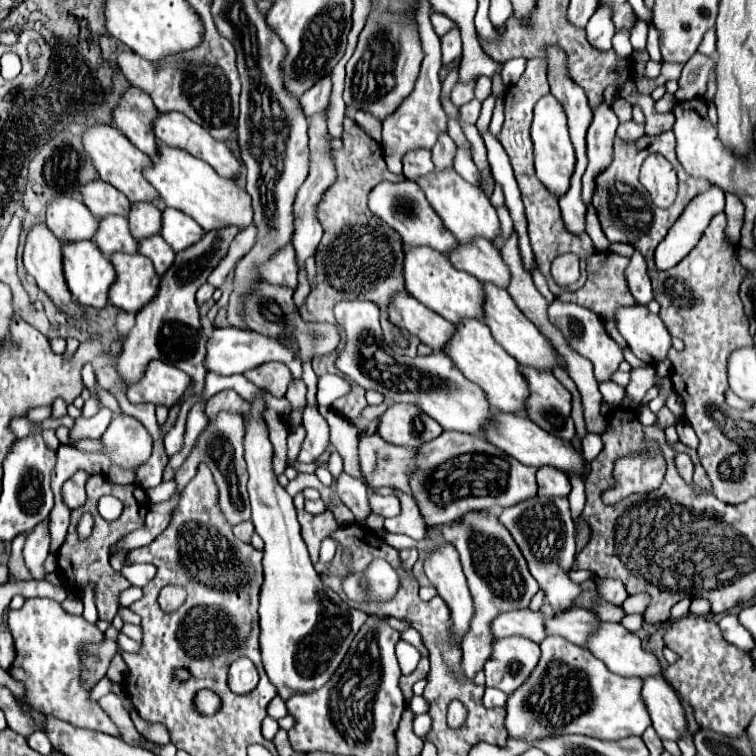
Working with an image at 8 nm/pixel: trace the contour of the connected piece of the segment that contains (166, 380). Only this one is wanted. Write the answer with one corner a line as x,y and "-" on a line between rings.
153,360
143,378
127,388
127,398
133,404
151,402
155,406
173,408
181,402
189,384
191,378
185,372
161,360

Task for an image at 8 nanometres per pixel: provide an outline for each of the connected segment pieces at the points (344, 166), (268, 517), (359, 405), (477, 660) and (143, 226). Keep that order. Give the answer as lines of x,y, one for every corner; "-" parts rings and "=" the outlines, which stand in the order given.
345,118
343,150
335,150
333,158
337,166
337,182
325,192
317,212
325,230
321,246
325,246
327,250
327,264
317,264
315,288
307,296
305,304
301,306
301,316
303,320
309,322
335,322
333,306
337,302
355,300
355,298
371,300
381,308
383,334
391,342
391,338
399,330
389,322
387,306
393,294
405,292
405,278
403,278
405,250
401,236
393,228
387,228
375,214
369,212
367,196
375,184
383,180
399,182
403,174
397,176
387,170
381,144
377,144
371,136
365,136
365,132
361,132
357,122
351,118
=
255,398
251,402
251,412
245,416
243,436
253,524
255,532
265,542
265,582
259,604
261,656
265,672
271,684
277,688
277,694
283,700
289,700
289,696
309,694
321,688
333,676
367,616
365,612
347,606
331,588
327,590
321,576
313,568
307,546
299,532
293,498
281,488
271,466
273,446
269,442
263,410
265,402
=
351,384
351,386
353,386
353,392
343,398
337,398
331,404
331,408
335,414
353,422
361,414
361,410
367,406
367,400
365,400
365,390
361,386
357,386
357,384
=
489,510
467,512
467,516
461,516
455,524
445,524
443,540
451,542
457,548
461,556
461,566
463,566
463,572
467,576
467,584
473,596
475,614
469,624
469,632
465,634
465,640
461,642
461,648
463,648
461,668
467,678
473,678
479,670
483,670
485,660
491,656
491,650
493,650
491,646
495,640
491,632
491,622
495,620
495,616
509,610
527,608
529,600
537,594
539,584
529,574
527,562
523,554
519,552
515,540
511,538
509,530
=
133,204
129,214
129,226
135,240
145,240
161,232
161,210
153,204

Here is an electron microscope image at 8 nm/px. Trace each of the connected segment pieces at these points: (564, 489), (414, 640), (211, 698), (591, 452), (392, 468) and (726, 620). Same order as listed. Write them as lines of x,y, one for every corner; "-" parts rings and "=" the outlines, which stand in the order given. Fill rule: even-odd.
543,466
537,470
537,484
539,484
541,496
565,496
567,498
571,492
569,478
561,470
549,468
549,466
=
409,628
409,630
405,630
403,634
401,634
401,638
403,640
407,640
409,644
413,644
423,656
429,656
429,652
427,652
427,648
425,648
425,644
423,644
423,640
421,640
421,634
415,630
415,628
=
201,690
197,696
195,696
195,706
199,712
203,714
215,714
217,708
221,706
221,700
215,692
209,692
209,690
=
588,433
582,441
583,457
591,462
603,449
603,441
598,434
=
379,434
363,436
359,442
361,470
371,488
399,488
411,494
409,472
415,468
415,450
385,442
=
727,614
719,620
719,626
723,630
723,636
727,642
735,644
737,648
743,648
743,650
753,650
755,648
755,642
753,642
753,636
741,626
737,614

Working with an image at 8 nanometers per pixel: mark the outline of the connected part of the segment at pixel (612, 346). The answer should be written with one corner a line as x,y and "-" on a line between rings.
553,300
551,302
551,306
549,306
549,318
551,318
551,322
563,332
563,336
565,336
565,340
581,354
581,356
585,356
585,358
589,358
591,362
593,362
593,366
595,366
595,378
599,380
599,382
603,382
603,380
609,380
611,378
611,374
619,368
619,364
623,362
623,348
607,334
607,330
605,330
605,326
603,326
603,320
595,314
595,312
591,312
591,310
587,310
587,308
583,308
583,306
577,306
577,304
569,304
569,302
561,302
561,300

